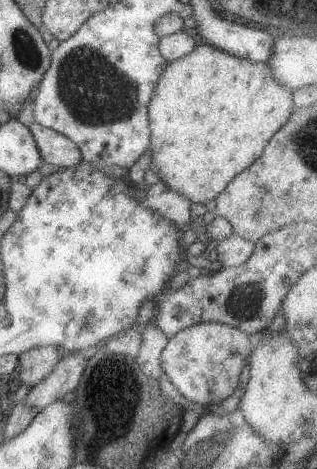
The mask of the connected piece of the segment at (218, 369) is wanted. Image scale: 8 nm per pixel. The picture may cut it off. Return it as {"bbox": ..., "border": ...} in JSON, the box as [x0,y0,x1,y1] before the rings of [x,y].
{"bbox":[161,323,251,410],"border":[[[199,323],[178,332],[168,339],[167,346],[161,355],[161,366],[165,376],[172,381],[178,392],[187,400],[195,404],[205,404],[215,410],[215,403],[231,396],[238,387],[239,374],[250,360],[251,340],[249,335],[239,327],[232,327],[223,323]]]}

